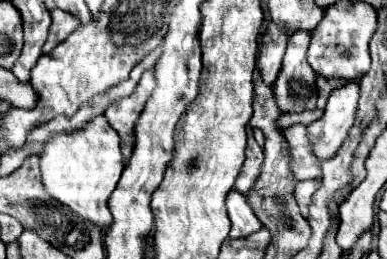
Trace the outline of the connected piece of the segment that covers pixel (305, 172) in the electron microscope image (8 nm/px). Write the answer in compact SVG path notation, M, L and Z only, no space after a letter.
M293 125L283 131L287 141L289 141L289 151L291 151L291 169L297 179L319 179L321 169L317 169L317 157L313 153L311 139L307 135L305 125Z

